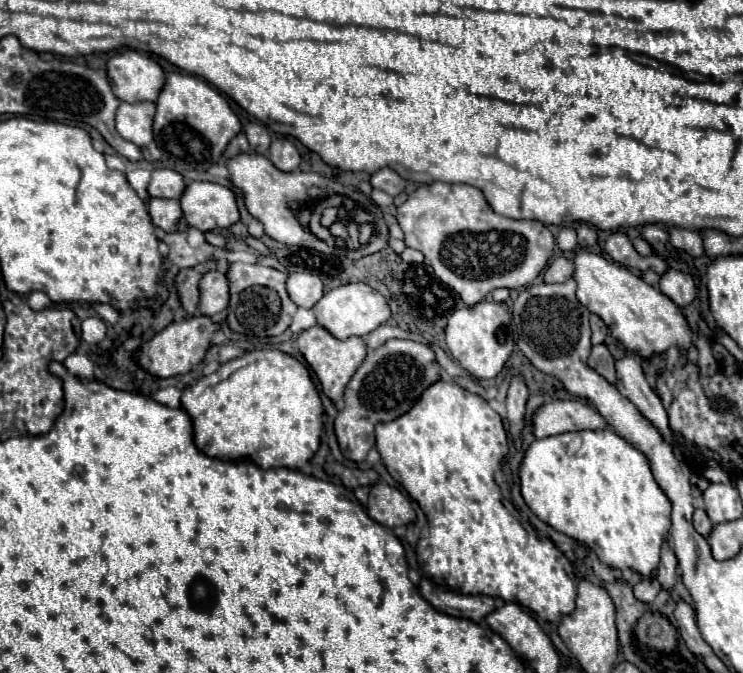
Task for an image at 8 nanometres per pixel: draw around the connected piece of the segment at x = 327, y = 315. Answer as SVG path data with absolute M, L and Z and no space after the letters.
M347 283L337 289L327 291L323 295L323 299L319 299L319 303L315 303L313 313L317 317L317 325L327 329L335 339L347 339L351 335L363 337L391 317L385 297L365 283Z

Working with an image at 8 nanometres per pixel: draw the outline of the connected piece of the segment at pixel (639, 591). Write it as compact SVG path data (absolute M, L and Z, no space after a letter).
M643 577L635 587L633 587L633 593L639 601L645 601L645 603L653 603L657 593L661 591L661 585L655 577Z

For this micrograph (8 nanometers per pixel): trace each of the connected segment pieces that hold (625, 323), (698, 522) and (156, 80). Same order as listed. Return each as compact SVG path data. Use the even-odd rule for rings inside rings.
M579 249L575 253L573 267L577 299L591 313L605 321L605 325L611 329L611 335L617 337L617 341L621 341L627 351L639 353L641 357L651 357L655 353L667 351L671 345L685 349L691 345L691 329L681 309L671 303L667 295L645 283L639 275L633 275L629 269L619 267L613 261L607 261L605 257L587 249Z
M697 507L697 509L695 509L695 513L693 513L693 527L695 527L695 531L699 531L703 537L709 537L709 533L711 533L711 529L713 529L713 523L709 521L709 517L707 517L707 513L705 513L703 507Z
M123 49L107 61L107 79L121 101L155 101L165 73L151 57Z

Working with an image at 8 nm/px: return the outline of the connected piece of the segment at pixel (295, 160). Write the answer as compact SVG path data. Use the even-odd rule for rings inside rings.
M275 139L269 147L269 155L271 163L275 163L275 167L279 167L281 171L295 171L301 163L301 155L295 149L295 145L289 139Z

